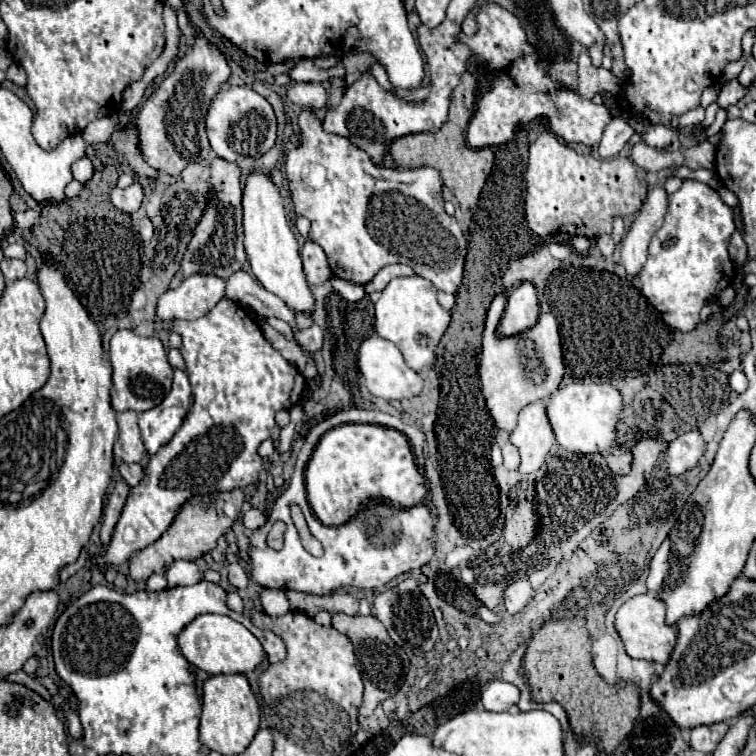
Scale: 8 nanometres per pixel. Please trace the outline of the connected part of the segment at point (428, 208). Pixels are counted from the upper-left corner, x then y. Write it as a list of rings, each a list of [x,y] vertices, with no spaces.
[[[311,109],[301,111],[299,127],[301,127],[301,145],[297,149],[289,151],[287,161],[285,161],[287,179],[289,179],[289,191],[291,191],[291,199],[293,199],[293,205],[295,205],[295,213],[303,215],[303,217],[307,217],[311,221],[311,231],[307,235],[307,241],[317,243],[325,251],[333,275],[337,279],[351,281],[355,285],[367,285],[381,267],[387,267],[387,265],[393,265],[393,263],[405,263],[409,267],[413,267],[417,271],[417,275],[429,279],[437,289],[455,295],[459,285],[461,285],[461,277],[463,277],[463,263],[465,263],[465,253],[467,253],[467,241],[465,241],[465,237],[463,237],[455,217],[449,217],[445,213],[445,207],[443,207],[443,203],[445,203],[443,201],[443,179],[441,179],[439,171],[433,169],[433,167],[415,167],[415,169],[411,169],[411,167],[377,165],[377,163],[373,163],[373,159],[369,159],[369,155],[365,155],[365,151],[361,151],[359,147],[353,147],[353,143],[349,143],[349,139],[345,139],[341,135],[325,133],[323,125],[321,125],[321,119]]]

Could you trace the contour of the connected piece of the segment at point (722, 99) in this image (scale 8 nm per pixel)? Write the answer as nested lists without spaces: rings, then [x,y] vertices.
[[[729,81],[729,83],[725,83],[725,85],[721,87],[721,93],[719,93],[719,97],[717,97],[717,105],[719,105],[721,109],[727,109],[729,105],[737,103],[745,93],[747,93],[747,87],[741,87],[737,81]]]

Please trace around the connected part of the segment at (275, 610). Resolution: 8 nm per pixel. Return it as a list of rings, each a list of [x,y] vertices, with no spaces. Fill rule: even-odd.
[[[261,589],[261,603],[263,603],[263,611],[271,617],[285,615],[291,609],[285,591],[281,589]]]

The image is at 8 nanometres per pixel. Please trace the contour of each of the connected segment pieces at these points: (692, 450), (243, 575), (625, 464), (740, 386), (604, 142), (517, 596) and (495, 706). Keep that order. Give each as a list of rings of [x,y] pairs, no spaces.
[[[687,431],[673,439],[665,451],[665,473],[667,475],[683,475],[693,469],[703,455],[705,441],[699,431]]]
[[[233,563],[233,565],[229,565],[228,567],[228,579],[231,585],[235,585],[237,589],[243,589],[243,587],[247,587],[247,583],[249,583],[249,575],[247,575],[247,571],[239,565],[239,563]]]
[[[613,451],[613,453],[607,455],[607,463],[609,463],[611,471],[613,471],[613,473],[621,473],[621,475],[629,473],[629,469],[631,469],[631,459],[633,459],[633,457],[631,457],[629,451]]]
[[[733,371],[733,373],[729,375],[729,385],[731,385],[731,389],[733,389],[733,391],[743,393],[743,391],[747,389],[747,379],[745,379],[745,373],[743,373],[743,371]]]
[[[621,115],[613,117],[609,121],[609,127],[605,127],[603,137],[599,141],[599,155],[603,159],[615,157],[625,147],[625,143],[631,139],[633,133],[635,133],[635,129]]]
[[[517,579],[517,581],[513,581],[507,589],[505,589],[505,595],[503,595],[503,599],[505,599],[505,609],[509,611],[509,613],[517,613],[517,611],[521,611],[525,605],[527,605],[527,601],[533,597],[533,589],[531,589],[531,583],[529,583],[529,579]]]
[[[501,679],[491,681],[483,691],[481,691],[481,705],[487,711],[509,711],[519,699],[519,691],[515,685],[505,683]]]

